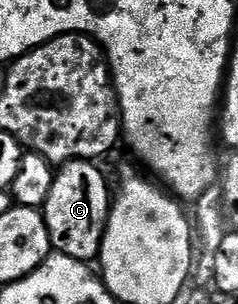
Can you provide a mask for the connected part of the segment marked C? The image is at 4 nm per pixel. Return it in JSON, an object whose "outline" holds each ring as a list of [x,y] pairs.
{"outline":[[[71,160],[60,165],[54,175],[51,194],[47,194],[43,205],[54,253],[86,262],[96,261],[100,257],[101,243],[109,221],[111,184],[109,188],[104,174],[97,167],[92,160]]]}

